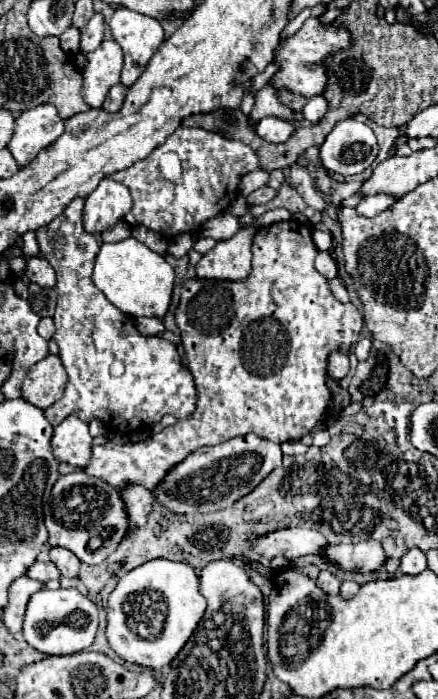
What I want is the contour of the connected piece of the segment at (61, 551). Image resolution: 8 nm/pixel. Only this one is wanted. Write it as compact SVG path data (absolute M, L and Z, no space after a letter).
M52 546L50 548L50 558L58 566L58 570L62 572L62 576L68 576L68 578L78 576L80 560L70 550L66 550L62 546Z

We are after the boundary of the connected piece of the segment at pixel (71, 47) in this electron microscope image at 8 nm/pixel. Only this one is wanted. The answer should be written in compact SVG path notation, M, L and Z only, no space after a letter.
M70 26L62 36L60 36L60 46L62 46L62 50L66 52L66 54L76 54L76 52L80 52L80 30L78 28L74 28L74 26Z

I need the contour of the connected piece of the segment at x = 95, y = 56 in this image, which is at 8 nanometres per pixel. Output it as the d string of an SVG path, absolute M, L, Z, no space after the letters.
M104 40L98 50L86 54L88 66L84 70L84 100L90 108L100 108L108 90L120 82L122 48L114 40Z

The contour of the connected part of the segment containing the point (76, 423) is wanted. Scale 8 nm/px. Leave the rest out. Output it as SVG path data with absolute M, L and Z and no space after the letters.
M68 416L60 426L54 428L52 450L58 462L66 462L74 468L86 468L92 452L92 436L88 426L78 420L78 416Z

